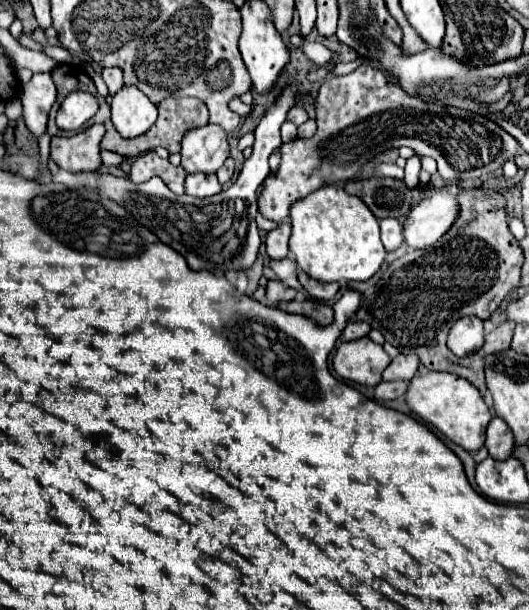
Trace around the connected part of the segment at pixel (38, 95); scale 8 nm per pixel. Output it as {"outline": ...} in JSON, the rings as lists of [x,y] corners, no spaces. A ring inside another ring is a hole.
{"outline":[[[33,74],[33,78],[22,85],[21,104],[23,120],[33,136],[41,136],[47,130],[47,116],[55,102],[57,90],[51,74]]]}

